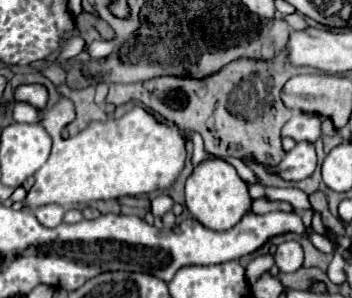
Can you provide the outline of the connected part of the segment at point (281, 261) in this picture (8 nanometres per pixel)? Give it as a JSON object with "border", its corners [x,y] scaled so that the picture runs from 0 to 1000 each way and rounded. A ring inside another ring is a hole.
{"border":[[[835,805],[801,812],[778,852],[778,872],[784,872],[784,893],[795,899],[795,913],[841,913],[858,899],[858,879],[864,879],[858,826]]]}

